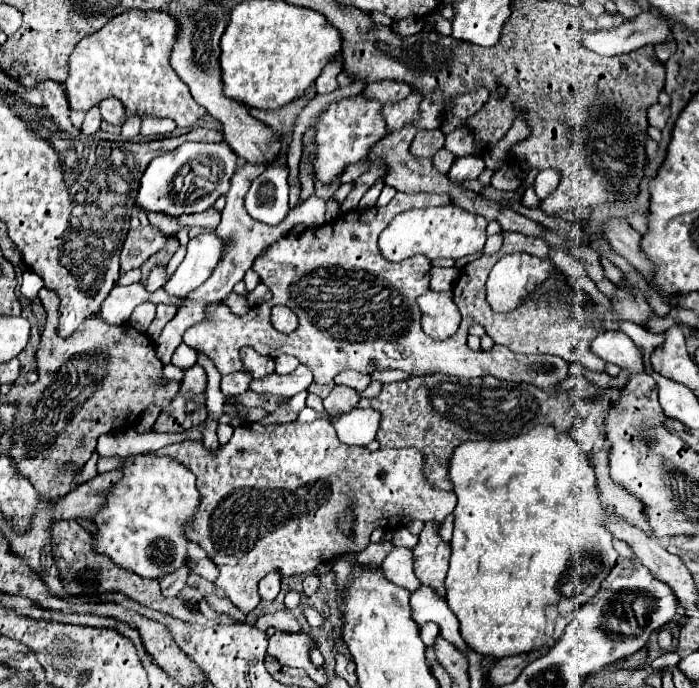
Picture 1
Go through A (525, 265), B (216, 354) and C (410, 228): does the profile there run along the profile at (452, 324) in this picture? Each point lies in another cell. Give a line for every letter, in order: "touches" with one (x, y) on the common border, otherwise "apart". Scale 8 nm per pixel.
A: apart
B: touches (420, 317)
C: apart

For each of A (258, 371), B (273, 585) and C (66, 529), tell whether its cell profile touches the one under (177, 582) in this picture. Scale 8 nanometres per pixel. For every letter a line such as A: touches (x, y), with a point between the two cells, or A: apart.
A: apart
B: apart
C: touches (163, 593)

